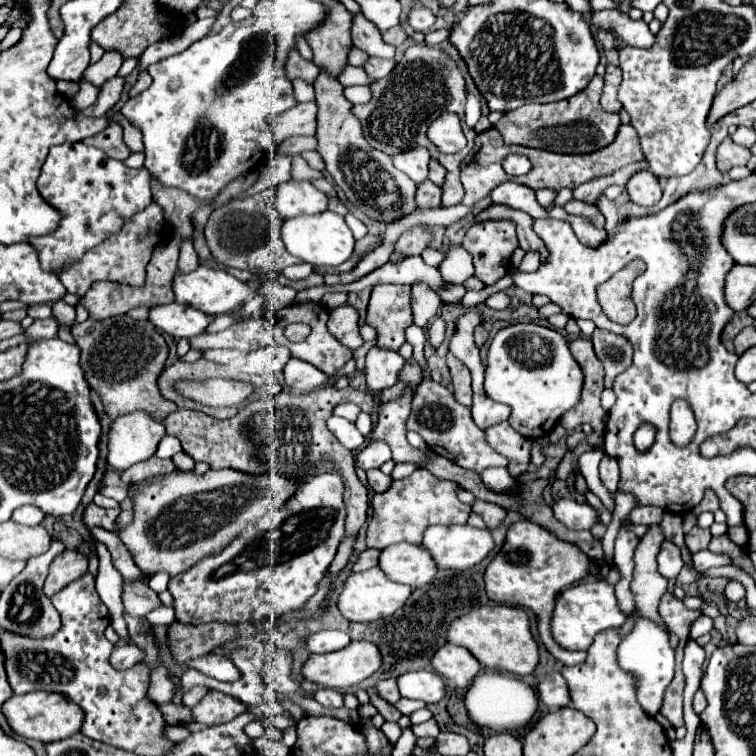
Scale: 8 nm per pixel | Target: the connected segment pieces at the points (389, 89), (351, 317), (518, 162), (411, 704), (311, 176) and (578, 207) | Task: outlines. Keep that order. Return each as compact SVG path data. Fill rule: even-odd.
M414 44L410 46L402 60L394 66L394 70L372 84L372 100L364 106L354 106L352 114L362 122L364 138L374 146L376 150L382 150L390 156L412 150L414 146L426 146L434 158L442 162L442 166L448 170L446 182L442 186L442 204L454 206L460 204L464 198L464 188L460 182L460 162L470 154L474 146L476 132L462 124L464 134L468 138L468 146L456 154L442 154L426 136L428 126L442 114L442 112L456 112L464 122L464 104L466 104L466 86L462 72L454 60L448 58L446 52L434 46L426 44Z
M342 304L338 308L330 310L330 320L328 320L328 330L350 350L356 350L358 346L364 344L360 332L358 332L358 310L350 304Z
M508 154L502 160L502 168L510 176L522 176L522 174L528 174L530 172L532 162L526 156L522 156L522 154Z
M402 698L402 700L396 702L396 708L398 708L402 714L412 714L414 710L424 708L424 706L426 706L426 704L420 702L420 700L406 700L406 698Z
M294 156L294 162L292 162L292 180L296 182L312 182L312 180L318 180L322 178L322 172L310 168L306 164L306 160L302 156Z
M575 199L568 202L564 207L565 211L569 214L582 216L582 218L588 218L596 228L604 228L604 216L600 214L600 210L593 205L586 204L584 202L577 202Z

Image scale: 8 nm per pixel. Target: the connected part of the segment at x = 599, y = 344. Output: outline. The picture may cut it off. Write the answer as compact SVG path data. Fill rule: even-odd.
M602 328L594 330L592 344L606 370L606 388L612 388L614 378L632 362L632 346L630 342L626 342L624 336L612 334Z

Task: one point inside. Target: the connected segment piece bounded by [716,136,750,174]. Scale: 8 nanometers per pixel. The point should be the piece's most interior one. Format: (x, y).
(729, 154)

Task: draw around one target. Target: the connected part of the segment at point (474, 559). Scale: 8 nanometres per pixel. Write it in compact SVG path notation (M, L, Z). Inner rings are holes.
M430 526L422 542L438 568L466 570L482 562L494 550L494 538L488 528L462 526Z

